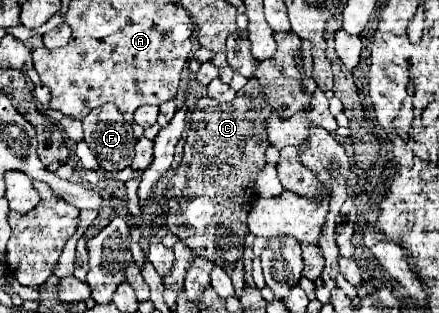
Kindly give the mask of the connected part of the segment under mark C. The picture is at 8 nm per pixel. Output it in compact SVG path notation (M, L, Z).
M251 78L247 84L245 84L245 94L243 92L237 92L237 96L231 100L231 102L227 102L227 104L219 104L219 102L215 102L213 98L199 98L197 100L197 104L195 106L191 106L191 110L189 110L189 116L187 116L187 130L185 130L185 150L183 150L183 160L181 160L181 164L177 166L177 172L175 172L175 176L171 178L171 186L167 188L167 192L165 192L165 196L167 196L167 200L169 200L169 208L167 208L167 214L165 214L165 226L173 232L173 234L177 234L179 236L179 240L183 240L183 242L189 242L187 246L191 246L197 254L201 254L201 256L205 256L205 258L209 258L211 262L215 262L217 266L221 266L227 274L229 274L229 278L233 280L233 286L235 286L235 296L241 296L241 292L245 290L245 280L243 280L243 240L245 240L245 236L249 234L249 228L247 228L247 214L249 214L249 210L251 210L251 204L253 204L253 200L255 200L255 180L257 180L257 176L259 176L259 172L261 172L261 168L265 166L265 150L267 150L267 134L265 134L265 118L271 114L273 110L271 110L271 106L263 100L263 92L261 92L261 88L259 88L259 82L257 82L257 78Z

